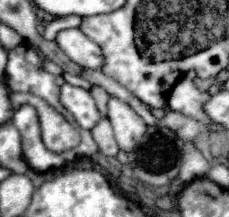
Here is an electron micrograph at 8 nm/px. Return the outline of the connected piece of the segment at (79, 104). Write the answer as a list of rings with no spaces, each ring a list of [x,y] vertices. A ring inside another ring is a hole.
[[[64,84],[62,92],[60,92],[60,102],[74,116],[74,120],[86,130],[90,130],[102,118],[90,92],[84,88]]]

